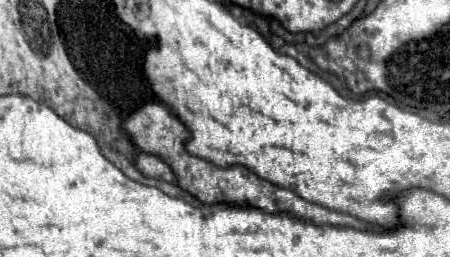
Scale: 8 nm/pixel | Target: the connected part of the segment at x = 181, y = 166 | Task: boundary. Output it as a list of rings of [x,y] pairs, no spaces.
[[[146,102],[140,110],[132,112],[124,122],[122,122],[122,132],[126,132],[130,136],[130,142],[146,154],[154,154],[160,160],[164,160],[172,172],[176,174],[178,186],[196,196],[200,202],[206,204],[214,204],[214,202],[234,202],[234,204],[244,204],[244,206],[256,206],[264,212],[290,212],[296,214],[300,218],[312,220],[316,224],[344,224],[344,226],[354,226],[354,228],[378,228],[374,224],[366,224],[354,216],[342,214],[342,212],[334,212],[330,208],[312,204],[302,200],[298,194],[294,194],[292,190],[284,190],[268,180],[260,180],[256,174],[252,174],[250,170],[246,170],[244,166],[228,166],[228,168],[220,168],[220,166],[212,166],[212,162],[196,158],[192,154],[186,152],[184,148],[184,140],[188,138],[188,130],[186,126],[164,106],[164,104],[156,104],[156,102]]]

